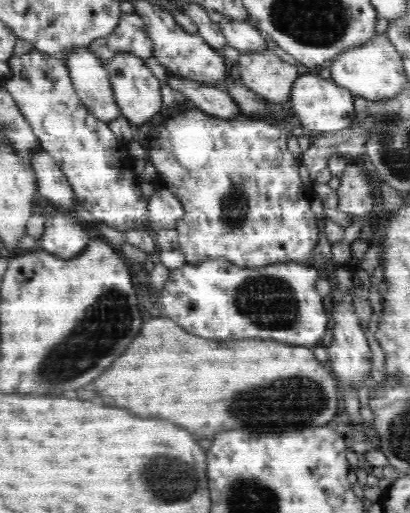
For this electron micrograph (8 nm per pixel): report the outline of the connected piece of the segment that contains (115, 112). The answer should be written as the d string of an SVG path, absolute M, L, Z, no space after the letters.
M88 47L77 50L65 64L80 101L91 115L106 123L121 117L108 70Z

